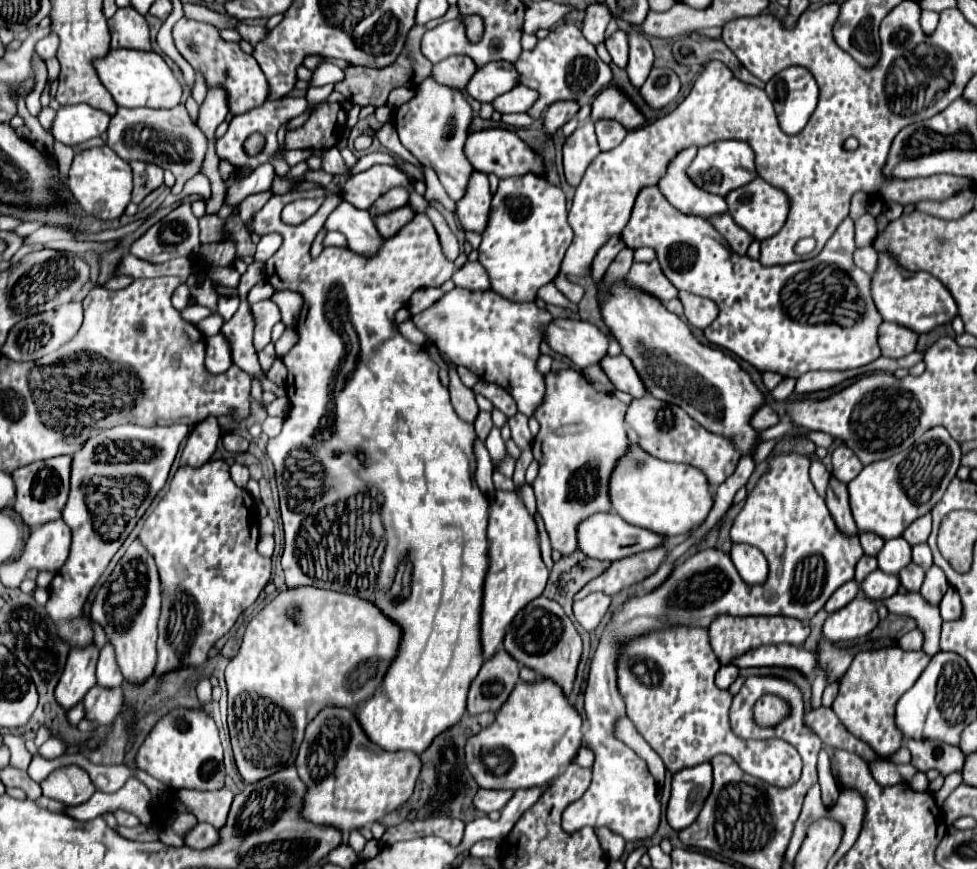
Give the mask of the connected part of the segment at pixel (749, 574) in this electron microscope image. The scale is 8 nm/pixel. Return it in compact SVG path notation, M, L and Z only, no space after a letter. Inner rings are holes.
M732 542L730 558L744 582L754 586L768 578L768 562L758 548L744 542Z

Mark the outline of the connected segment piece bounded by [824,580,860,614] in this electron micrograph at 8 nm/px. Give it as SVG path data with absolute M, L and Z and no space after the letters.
M856 580L846 582L846 586L840 586L840 588L830 596L830 600L826 602L824 610L826 610L828 614L832 614L832 612L844 608L848 602L852 602L852 600L858 596L858 592L860 592L860 584L858 584Z

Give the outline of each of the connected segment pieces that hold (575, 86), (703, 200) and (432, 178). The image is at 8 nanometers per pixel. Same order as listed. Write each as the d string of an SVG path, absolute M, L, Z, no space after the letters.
M558 24L552 28L544 40L538 40L534 50L524 50L520 54L518 62L514 62L514 68L520 74L518 82L538 92L538 102L534 102L534 108L528 110L534 120L540 118L542 112L558 100L592 104L592 100L612 82L610 66L600 60L596 48L586 42L580 28L574 24Z
M696 146L684 148L668 166L666 176L660 180L658 188L666 200L682 214L692 214L700 218L712 218L726 212L726 200L722 196L700 190L686 176L686 168L696 156Z
M424 168L426 170L426 200L436 200L440 202L448 212L456 212L456 202L446 194L446 190L442 188L436 172L432 168Z

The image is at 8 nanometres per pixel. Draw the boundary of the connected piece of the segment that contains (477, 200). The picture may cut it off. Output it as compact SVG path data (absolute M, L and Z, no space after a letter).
M474 172L466 190L466 196L458 202L458 220L464 230L478 232L486 230L486 222L490 216L490 186L488 176L482 172Z

